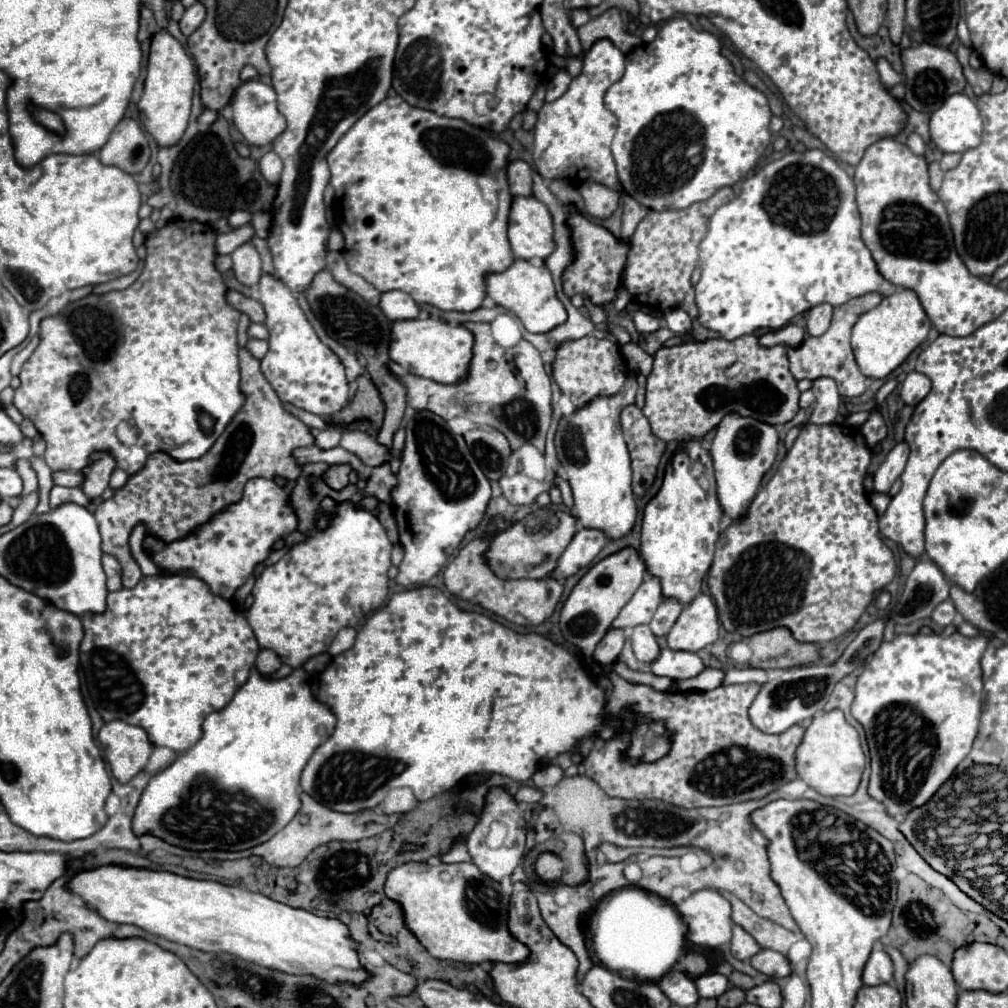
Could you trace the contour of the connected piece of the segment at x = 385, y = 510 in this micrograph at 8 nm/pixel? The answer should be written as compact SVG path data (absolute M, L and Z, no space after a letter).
M388 503L378 505L378 521L386 527L392 543L398 543L398 529L396 529L396 521L394 521L394 515L392 515L392 507Z

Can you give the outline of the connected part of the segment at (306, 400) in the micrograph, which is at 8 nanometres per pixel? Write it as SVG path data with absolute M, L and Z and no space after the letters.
M264 273L258 281L260 303L266 311L266 327L270 331L270 351L262 359L262 371L272 389L284 403L292 403L316 415L334 415L350 399L350 387L340 359L326 347L314 327L308 323L304 311L298 307L292 291L278 281L278 277Z

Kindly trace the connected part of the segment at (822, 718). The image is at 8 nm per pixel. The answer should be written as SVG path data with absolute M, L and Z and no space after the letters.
M840 709L822 713L814 717L806 735L796 749L796 771L802 781L806 781L820 795L828 797L850 797L856 793L866 765L866 755L860 745L858 731L846 721Z

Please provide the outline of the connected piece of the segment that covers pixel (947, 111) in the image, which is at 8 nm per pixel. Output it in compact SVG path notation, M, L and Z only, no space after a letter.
M956 93L944 101L944 105L932 113L930 139L944 153L964 153L982 139L982 117L976 103Z

